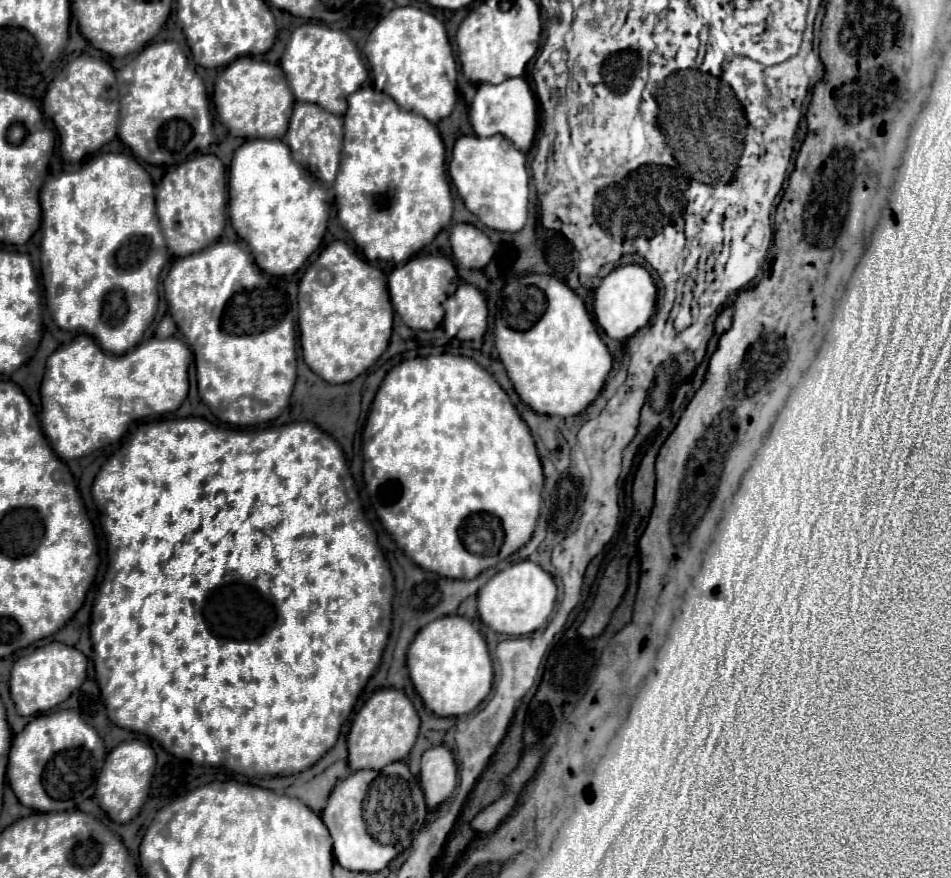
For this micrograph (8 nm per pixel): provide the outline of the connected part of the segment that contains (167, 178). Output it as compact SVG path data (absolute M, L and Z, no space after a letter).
M213 154L194 155L166 173L156 191L156 213L172 255L184 257L220 239L226 225L226 169Z

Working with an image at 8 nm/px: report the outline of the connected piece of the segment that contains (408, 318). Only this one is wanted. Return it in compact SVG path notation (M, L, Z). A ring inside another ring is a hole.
M440 255L412 257L404 267L396 267L388 277L388 289L395 313L410 329L436 329L444 319L442 303L456 291L460 277L452 261Z

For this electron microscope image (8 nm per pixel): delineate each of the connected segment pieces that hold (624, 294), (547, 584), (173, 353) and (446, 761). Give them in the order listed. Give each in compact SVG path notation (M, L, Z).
M642 265L616 267L608 277L602 279L594 297L596 321L612 339L628 339L638 329L642 329L650 321L654 307L656 307L656 285Z
M530 559L510 565L508 569L496 573L480 591L478 591L478 615L480 619L496 633L506 635L530 635L542 627L554 609L556 601L556 583L548 571Z
M78 335L70 345L60 347L48 357L46 375L40 387L42 395L42 429L60 459L74 459L90 455L102 443L114 443L123 439L134 423L144 417L176 411L188 395L188 367L192 363L192 351L176 337L150 339L140 343L134 351L124 355L110 355L102 351L88 335Z
M438 745L422 755L420 781L428 807L438 807L442 801L446 801L456 787L456 779L456 763L450 749Z

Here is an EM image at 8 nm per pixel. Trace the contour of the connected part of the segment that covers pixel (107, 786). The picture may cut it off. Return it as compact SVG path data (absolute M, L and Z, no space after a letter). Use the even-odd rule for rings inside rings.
M124 741L108 753L102 773L98 777L96 801L110 815L112 821L128 823L132 817L140 813L140 807L144 805L150 791L154 765L156 765L154 749L142 741Z

